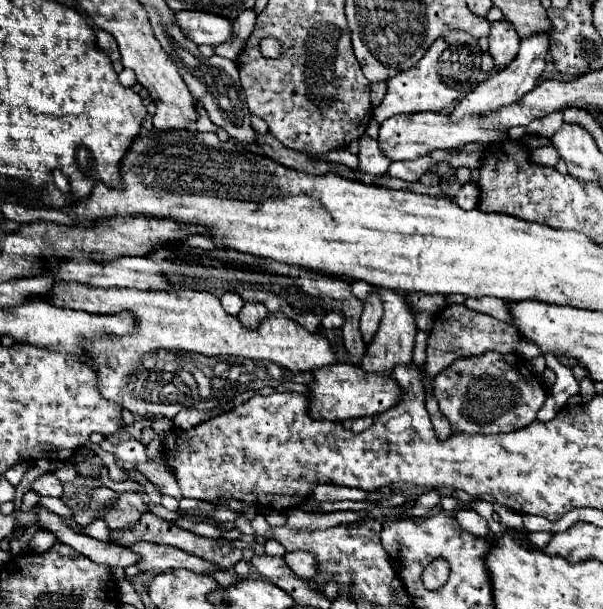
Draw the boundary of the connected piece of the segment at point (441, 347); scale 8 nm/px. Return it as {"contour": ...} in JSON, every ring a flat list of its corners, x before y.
{"contour":[[449,305,435,319,435,325,429,333,425,373,431,379,459,357,473,357,473,355,483,355,483,353,489,353,489,351,497,351,501,355,515,353,517,343,519,343,517,329,511,327,509,323,497,321,497,319,493,319,489,315,483,315,483,313,469,311,465,305]]}

